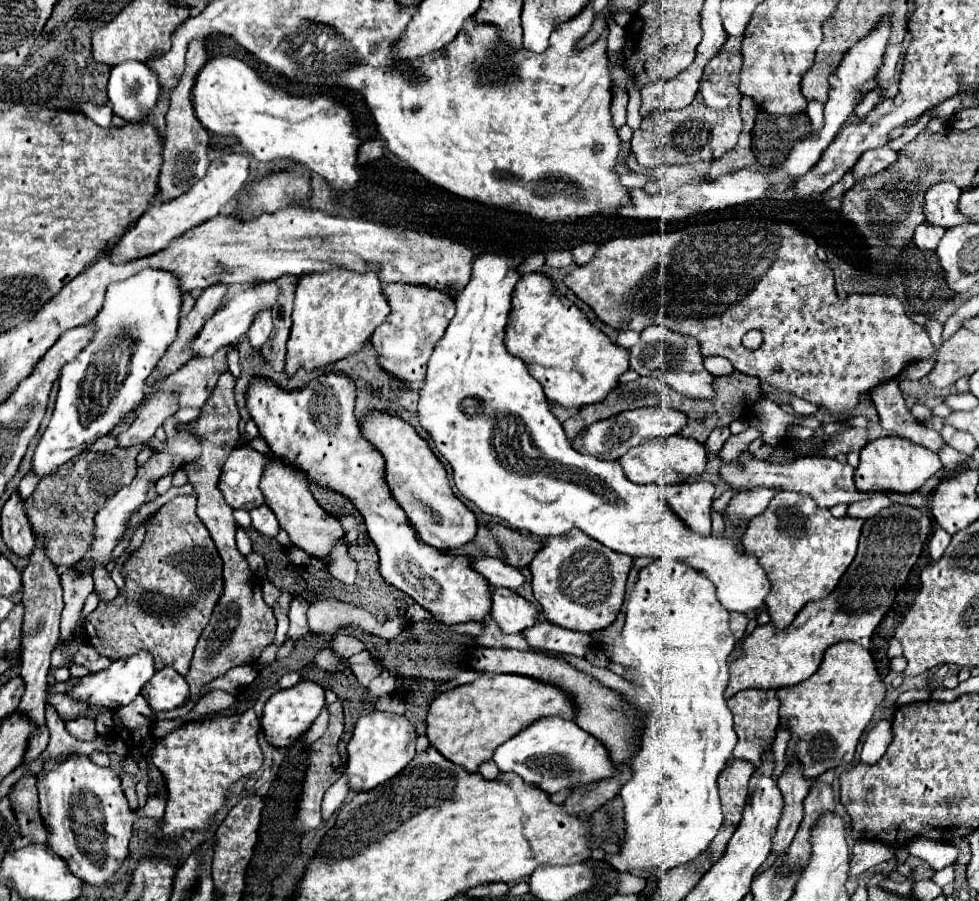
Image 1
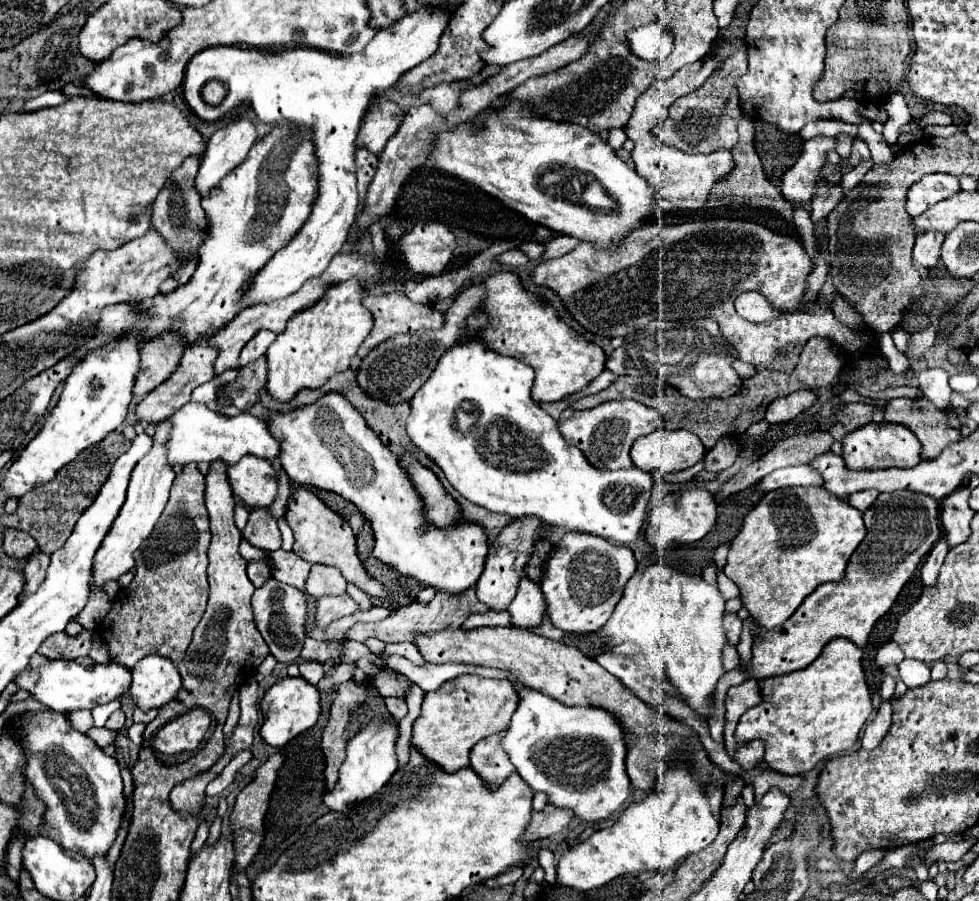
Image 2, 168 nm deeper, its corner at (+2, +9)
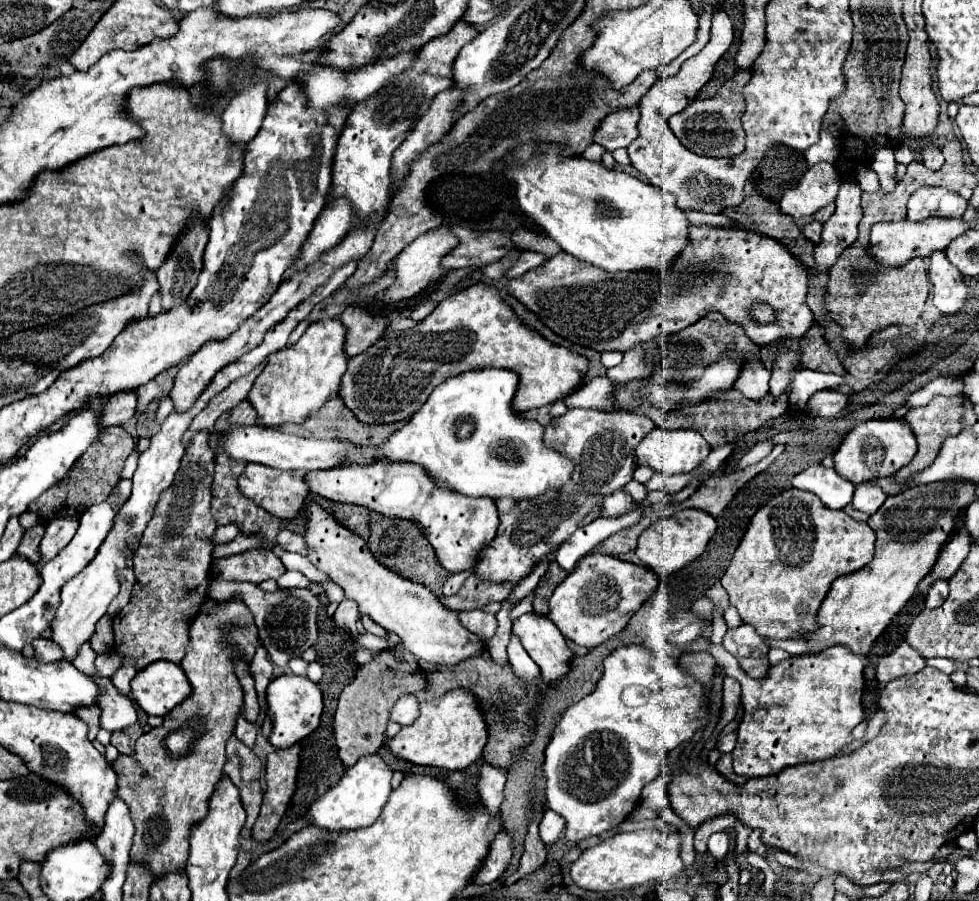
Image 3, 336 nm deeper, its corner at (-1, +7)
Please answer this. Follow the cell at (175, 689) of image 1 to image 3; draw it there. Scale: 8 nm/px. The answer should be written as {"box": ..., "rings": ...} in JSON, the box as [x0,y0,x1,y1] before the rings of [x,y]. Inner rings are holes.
{"box":[132,661,190,715],"rings":[[[154,661],[132,679],[132,699],[148,715],[168,715],[190,691],[186,673],[170,661]]]}

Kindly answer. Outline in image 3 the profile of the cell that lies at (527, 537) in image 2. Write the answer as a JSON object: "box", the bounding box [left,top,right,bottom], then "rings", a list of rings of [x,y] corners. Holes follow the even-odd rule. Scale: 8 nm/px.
{"box":[474,409,656,583],"rings":[[[570,409],[568,413],[552,419],[552,423],[546,427],[546,443],[550,443],[554,449],[560,449],[560,453],[574,459],[576,467],[572,473],[572,485],[568,489],[560,489],[560,493],[544,493],[544,497],[536,497],[536,501],[526,501],[524,505],[514,505],[512,509],[498,509],[500,525],[496,539],[488,545],[484,551],[480,565],[476,565],[474,575],[484,583],[518,583],[528,573],[534,571],[534,567],[552,553],[562,541],[566,541],[576,529],[588,525],[596,517],[600,517],[600,509],[596,509],[596,501],[600,497],[614,493],[618,487],[624,487],[632,481],[636,459],[634,449],[638,443],[656,427],[656,423],[644,415],[632,413],[632,411],[600,411],[600,409]]]}

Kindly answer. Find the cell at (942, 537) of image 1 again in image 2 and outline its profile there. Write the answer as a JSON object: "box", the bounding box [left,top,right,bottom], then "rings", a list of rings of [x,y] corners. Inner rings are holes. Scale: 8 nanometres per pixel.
{"box":[921,537,949,587],"rings":[[[941,537],[937,541],[937,545],[931,549],[931,553],[927,555],[927,559],[925,559],[923,567],[921,567],[921,581],[923,581],[923,585],[933,587],[933,583],[937,583],[937,575],[939,575],[939,569],[941,569],[941,563],[943,563],[947,551],[949,551],[947,541],[945,541],[945,537]]]}

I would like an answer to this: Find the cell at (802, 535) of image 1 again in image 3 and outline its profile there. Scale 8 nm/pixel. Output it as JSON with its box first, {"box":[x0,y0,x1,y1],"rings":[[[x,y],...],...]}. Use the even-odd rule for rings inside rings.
{"box":[720,489,874,639],"rings":[[[800,489],[784,491],[784,501],[778,505],[764,505],[752,517],[724,577],[720,579],[730,595],[730,603],[738,609],[744,623],[756,627],[762,637],[790,639],[798,631],[816,629],[816,611],[826,597],[830,585],[840,575],[854,573],[872,561],[874,555],[874,531],[864,521],[856,521],[842,509],[828,509],[822,501]]]}

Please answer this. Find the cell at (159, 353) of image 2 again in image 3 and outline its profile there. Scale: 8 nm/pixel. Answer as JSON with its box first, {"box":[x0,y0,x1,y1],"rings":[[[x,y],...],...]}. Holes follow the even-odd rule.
{"box":[102,389,138,427],"rings":[[[136,389],[120,391],[120,393],[112,395],[108,409],[104,411],[104,417],[102,417],[102,427],[120,425],[120,423],[132,419],[134,411],[136,411],[136,403],[138,403],[138,391]]]}

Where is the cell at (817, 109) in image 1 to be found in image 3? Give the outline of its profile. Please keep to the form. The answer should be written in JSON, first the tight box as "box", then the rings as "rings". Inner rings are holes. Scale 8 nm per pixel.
{"box":[780,161,840,217],"rings":[[[822,161],[812,165],[804,177],[780,199],[780,211],[798,217],[812,217],[818,209],[832,203],[838,195],[840,177],[834,163]]]}

